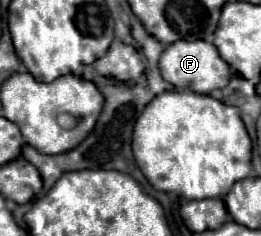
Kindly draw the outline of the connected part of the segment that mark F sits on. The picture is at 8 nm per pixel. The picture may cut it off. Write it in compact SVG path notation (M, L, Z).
M179 40L169 44L161 54L159 70L161 76L175 88L191 88L197 94L209 94L215 88L225 88L231 78L231 68L227 66L227 62L219 56L217 48L205 40L195 40L195 42Z

